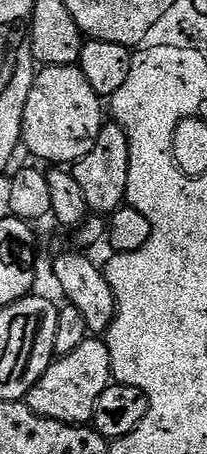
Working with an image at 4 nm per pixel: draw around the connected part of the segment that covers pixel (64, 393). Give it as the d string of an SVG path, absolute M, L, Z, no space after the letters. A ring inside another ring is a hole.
M88 339L72 351L72 355L64 355L51 361L50 366L40 375L24 400L36 415L56 419L69 425L89 426L94 420L96 399L104 395L104 391L112 384L110 356L105 340Z

